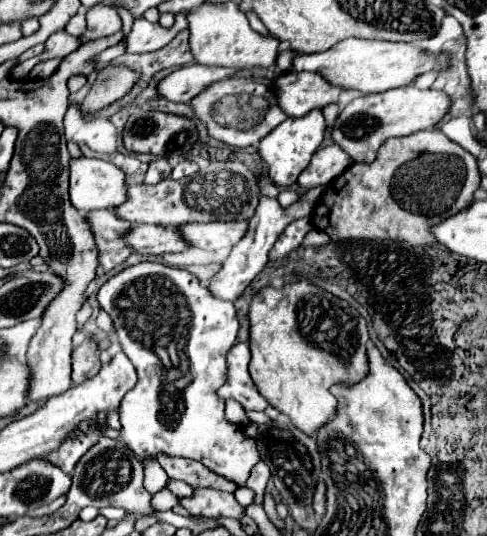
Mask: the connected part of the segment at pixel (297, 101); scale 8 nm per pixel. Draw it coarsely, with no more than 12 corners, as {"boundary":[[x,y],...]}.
{"boundary":[[283,73],[275,101],[289,117],[335,103],[341,87],[317,73]]}

